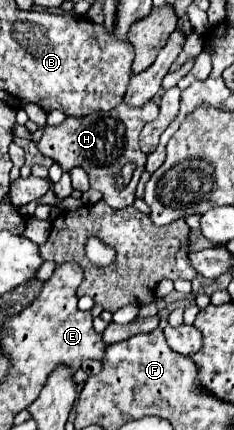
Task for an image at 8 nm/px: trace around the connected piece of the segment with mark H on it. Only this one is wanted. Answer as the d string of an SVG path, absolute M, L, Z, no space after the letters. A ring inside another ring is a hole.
M156 97L156 103L151 99L151 101L147 101L147 103L141 105L141 107L133 107L133 105L125 103L125 101L121 101L121 103L119 103L115 109L111 109L111 111L95 111L95 113L89 113L89 115L83 115L83 117L73 117L73 115L69 115L69 117L65 117L65 121L63 121L61 125L57 125L57 127L45 127L43 137L41 137L41 141L37 143L37 149L39 149L43 155L47 155L47 157L51 157L53 161L57 161L63 171L71 171L73 167L83 167L83 169L87 171L89 179L91 179L91 187L103 193L105 203L109 203L109 207L113 207L113 209L123 209L123 207L127 207L127 205L133 203L133 199L135 199L135 187L137 187L137 183L139 183L141 173L145 171L145 159L147 159L147 155L145 155L145 153L141 151L141 147L139 147L139 133L141 133L141 129L143 129L143 125L145 125L147 121L153 121L153 119L159 115L159 107L157 107L157 104L160 103L160 100L161 97ZM127 163L135 163L137 167L135 167L135 171L133 171L131 181L129 181L125 187L119 189L119 187L117 187L117 177L119 177L119 171L121 171Z

